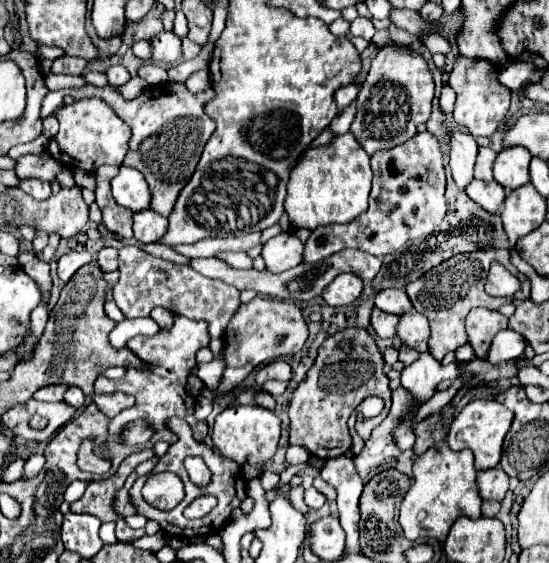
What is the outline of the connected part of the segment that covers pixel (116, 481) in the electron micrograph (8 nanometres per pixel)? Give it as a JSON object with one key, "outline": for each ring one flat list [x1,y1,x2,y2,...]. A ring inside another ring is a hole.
{"outline":[[148,449,148,451,140,451,140,453,134,453,130,455,128,459,122,461,120,469,108,477,108,479,100,479,100,481,90,481,84,495,70,503,70,511,74,513,90,513,94,517,98,517,102,523,108,523,108,521,122,521,124,515,118,515,114,511,114,495,120,491,120,487,124,485,126,477,146,459,152,459,154,457,154,451]]}

